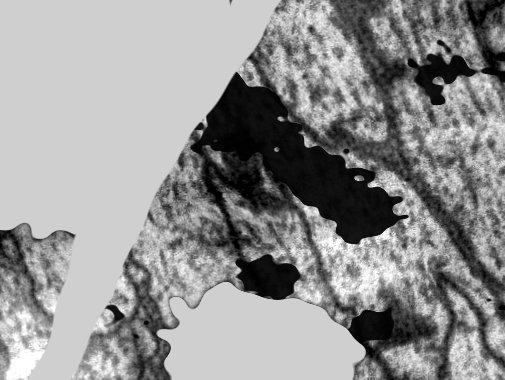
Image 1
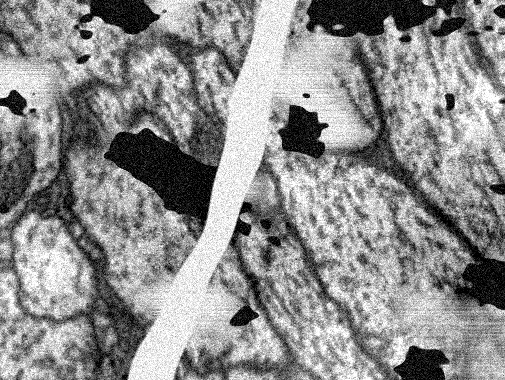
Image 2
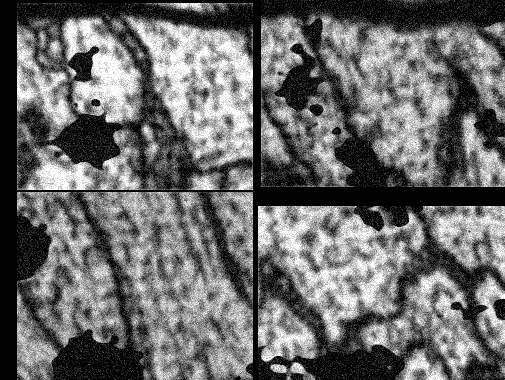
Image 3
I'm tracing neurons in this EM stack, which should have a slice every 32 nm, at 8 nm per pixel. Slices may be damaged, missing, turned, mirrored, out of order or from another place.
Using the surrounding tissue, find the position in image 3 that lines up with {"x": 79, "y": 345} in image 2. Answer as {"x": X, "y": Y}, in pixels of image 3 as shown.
{"x": 127, "y": 153}

